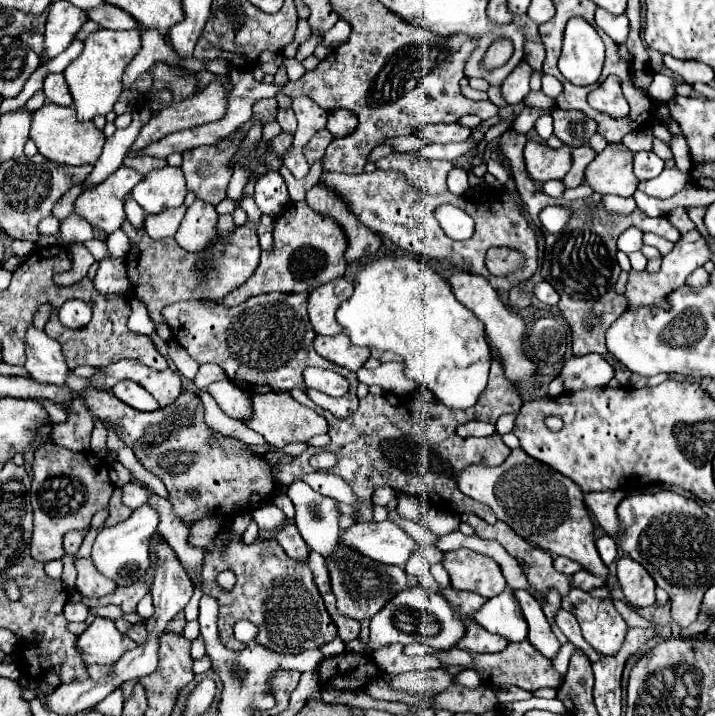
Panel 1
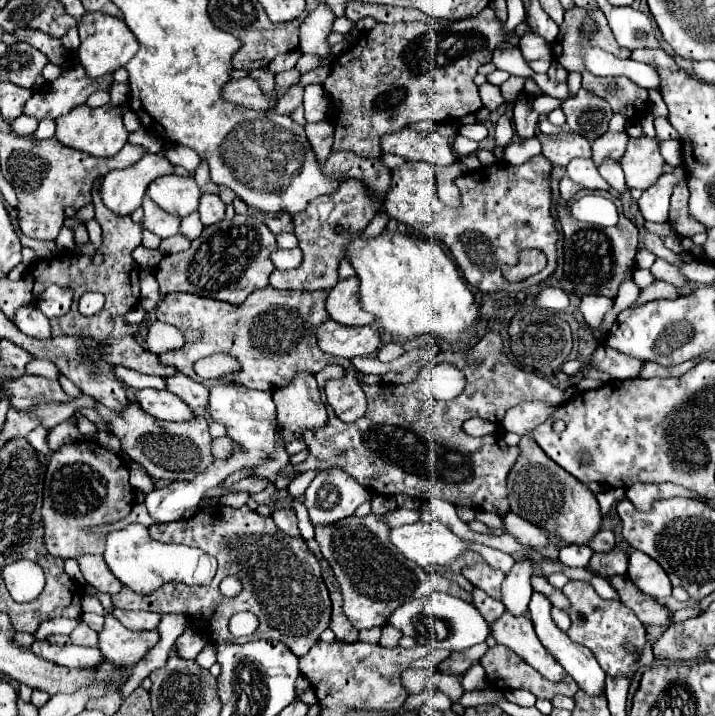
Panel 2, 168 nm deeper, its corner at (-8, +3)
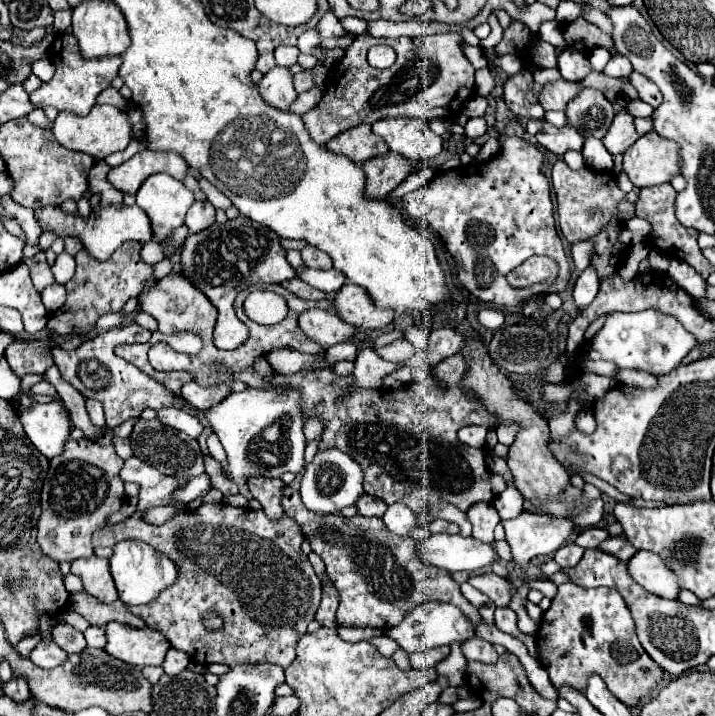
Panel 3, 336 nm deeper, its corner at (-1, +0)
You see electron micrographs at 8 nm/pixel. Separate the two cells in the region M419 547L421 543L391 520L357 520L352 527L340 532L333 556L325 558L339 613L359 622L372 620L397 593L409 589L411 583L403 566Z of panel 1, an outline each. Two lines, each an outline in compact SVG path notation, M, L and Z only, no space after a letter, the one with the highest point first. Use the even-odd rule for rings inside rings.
M357 520L352 527L340 532L339 542L369 560L397 567L406 565L414 551L421 547L421 543L391 520Z
M341 542L336 545L333 556L325 558L325 563L339 613L359 622L372 620L389 600L396 597L401 590L409 589L411 584L403 566L397 567L369 560L368 557L361 556L359 552L347 548Z

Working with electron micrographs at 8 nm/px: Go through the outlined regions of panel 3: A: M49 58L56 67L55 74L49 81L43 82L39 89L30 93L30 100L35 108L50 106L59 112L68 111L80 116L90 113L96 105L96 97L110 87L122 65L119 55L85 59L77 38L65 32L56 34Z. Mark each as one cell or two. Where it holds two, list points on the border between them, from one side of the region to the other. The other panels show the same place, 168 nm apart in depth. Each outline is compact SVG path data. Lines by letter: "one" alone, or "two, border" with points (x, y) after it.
A: one

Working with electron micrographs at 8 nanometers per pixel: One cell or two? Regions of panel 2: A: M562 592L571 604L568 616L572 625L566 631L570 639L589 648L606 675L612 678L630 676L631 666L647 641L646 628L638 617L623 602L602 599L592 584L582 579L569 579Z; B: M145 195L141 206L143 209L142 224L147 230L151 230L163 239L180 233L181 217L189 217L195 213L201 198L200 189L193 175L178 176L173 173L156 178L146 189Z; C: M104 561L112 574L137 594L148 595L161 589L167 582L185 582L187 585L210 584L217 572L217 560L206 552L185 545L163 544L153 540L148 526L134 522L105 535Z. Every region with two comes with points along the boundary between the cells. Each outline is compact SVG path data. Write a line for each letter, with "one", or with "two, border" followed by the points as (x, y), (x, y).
A: one
B: two, border (146, 196), (160, 208), (180, 217)
C: one

